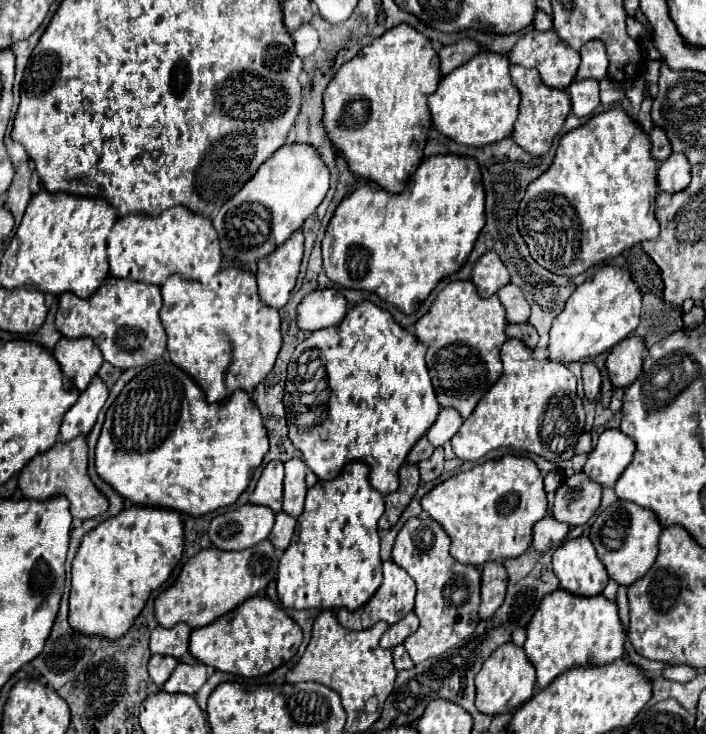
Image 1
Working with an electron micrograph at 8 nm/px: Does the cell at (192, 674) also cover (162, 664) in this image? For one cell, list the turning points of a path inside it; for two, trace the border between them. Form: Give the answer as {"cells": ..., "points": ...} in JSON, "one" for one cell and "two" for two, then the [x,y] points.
{"cells":"two","points":[[161,688],[164,686],[164,683],[166,683],[166,681],[170,678],[170,675],[172,675],[174,669],[176,669],[178,663],[180,662]]}

